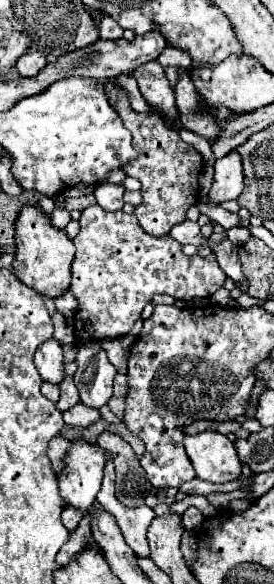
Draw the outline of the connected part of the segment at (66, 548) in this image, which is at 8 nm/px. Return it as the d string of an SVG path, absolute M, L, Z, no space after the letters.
M85 515L85 517L81 519L81 527L69 537L69 541L67 541L67 543L63 545L63 549L57 553L57 557L55 557L57 563L59 563L59 565L67 565L69 559L83 549L83 539L89 541L89 543L93 543L91 533L89 533L89 515Z

